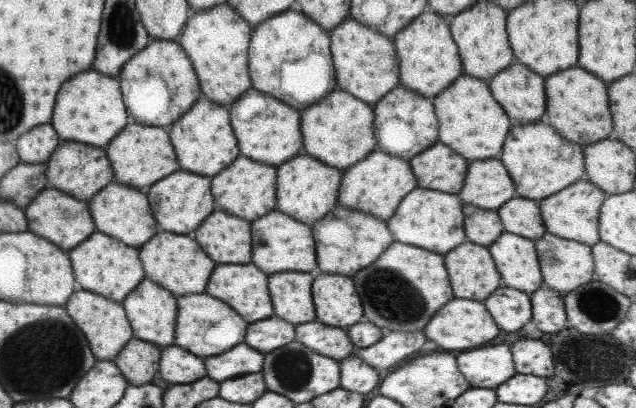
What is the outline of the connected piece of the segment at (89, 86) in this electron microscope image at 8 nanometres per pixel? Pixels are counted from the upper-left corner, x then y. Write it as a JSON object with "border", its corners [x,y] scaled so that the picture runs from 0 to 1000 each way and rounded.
{"border":[[[134,172],[96,206],[80,284],[80,309],[96,346],[143,353],[160,363],[171,353],[171,346],[203,299],[184,201],[184,189],[156,181],[149,172]]]}

